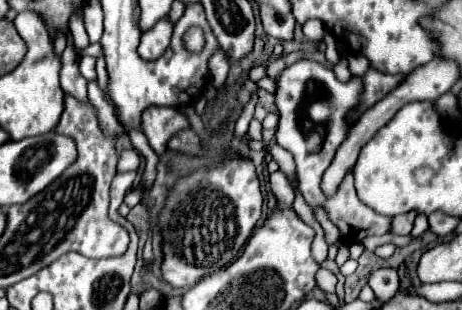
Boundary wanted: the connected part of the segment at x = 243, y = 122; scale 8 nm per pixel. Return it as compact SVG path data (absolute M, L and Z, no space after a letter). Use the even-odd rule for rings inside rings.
M255 92L251 96L251 100L247 102L247 106L244 106L240 117L236 121L234 130L236 137L241 138L247 133L249 124L253 118L256 104L257 104L257 93Z

